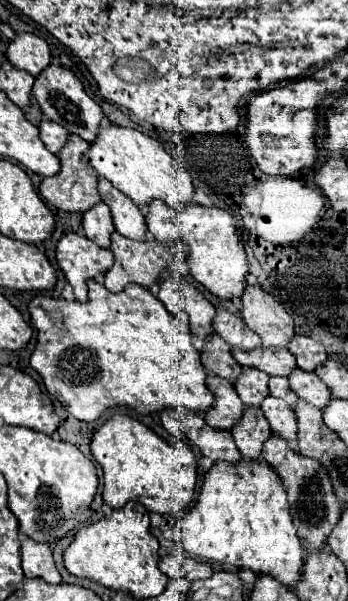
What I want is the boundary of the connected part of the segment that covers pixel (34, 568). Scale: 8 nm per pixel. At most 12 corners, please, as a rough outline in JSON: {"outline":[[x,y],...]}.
{"outline":[[22,535],[26,577],[60,583],[52,547]]}

